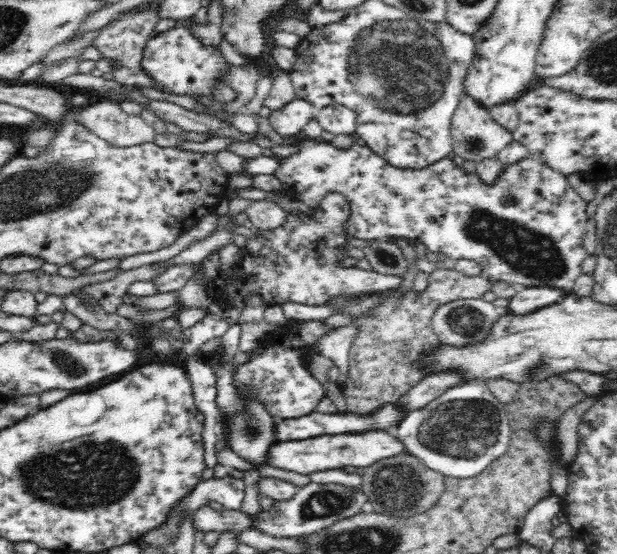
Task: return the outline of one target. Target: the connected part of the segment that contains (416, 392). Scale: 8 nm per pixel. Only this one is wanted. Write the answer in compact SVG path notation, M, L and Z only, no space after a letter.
M447 370L445 373L435 373L435 375L425 377L421 383L415 385L398 401L405 410L422 409L431 401L437 400L449 387L463 385L463 383L467 383L467 381L459 373Z

